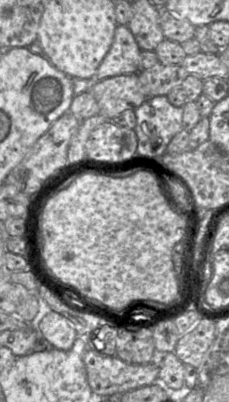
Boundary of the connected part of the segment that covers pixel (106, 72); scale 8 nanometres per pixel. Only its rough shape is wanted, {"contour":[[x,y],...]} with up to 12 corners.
{"contour":[[118,25],[93,82],[139,73],[140,47]]}

